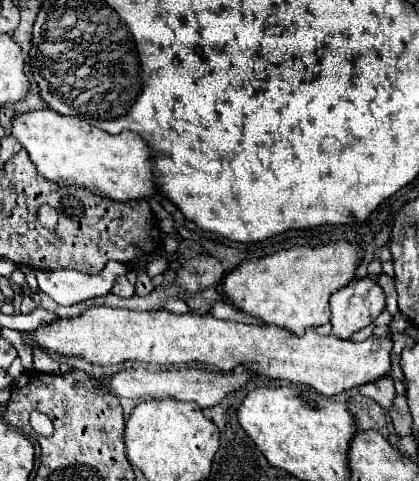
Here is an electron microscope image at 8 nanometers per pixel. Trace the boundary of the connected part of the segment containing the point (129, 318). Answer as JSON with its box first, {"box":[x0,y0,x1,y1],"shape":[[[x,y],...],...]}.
{"box":[22,307,392,397],"shape":[[[90,307],[76,317],[54,319],[52,323],[44,323],[22,335],[32,339],[32,349],[42,349],[60,357],[74,357],[90,365],[138,361],[146,367],[164,369],[168,365],[204,363],[218,371],[230,371],[234,365],[242,363],[272,379],[310,385],[324,397],[360,387],[390,373],[392,349],[388,337],[370,337],[362,343],[352,343],[334,335],[316,335],[314,329],[308,329],[302,337],[292,337],[284,335],[278,327],[222,321],[212,315],[176,315],[164,309],[138,313],[114,307]]]}

